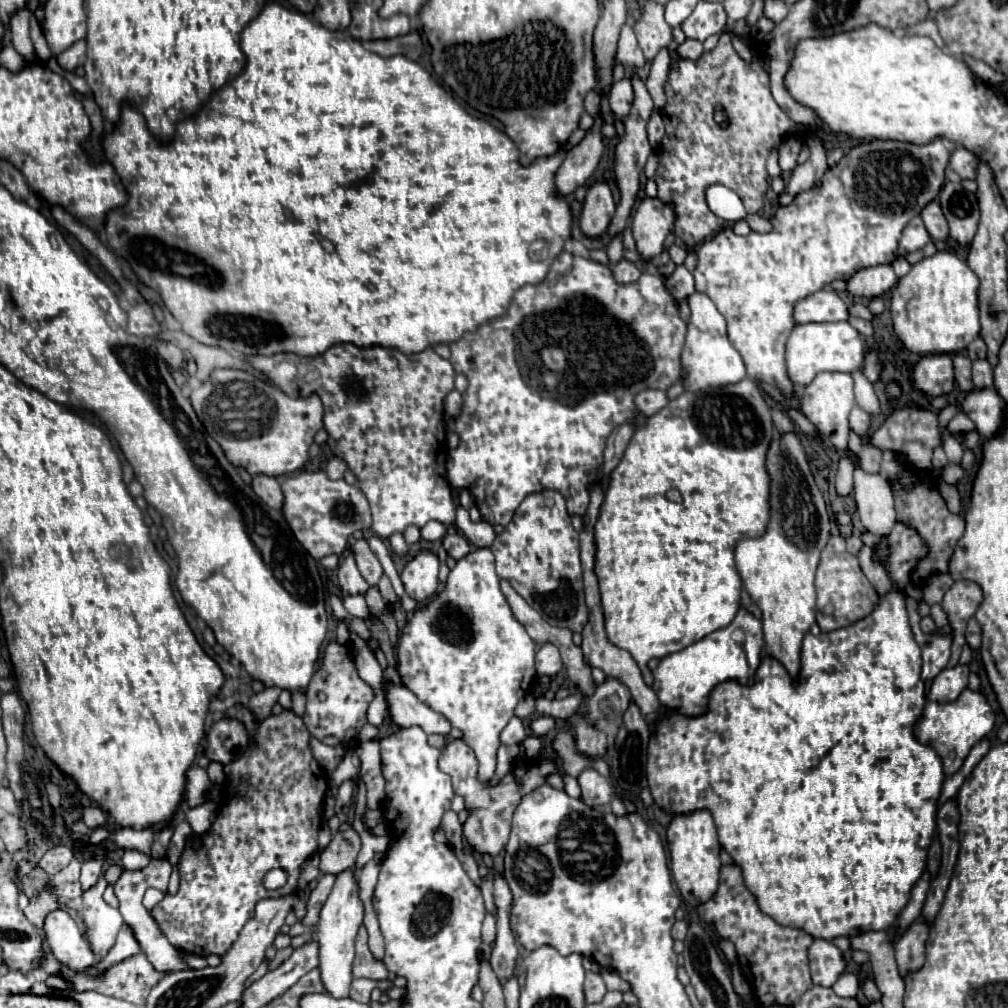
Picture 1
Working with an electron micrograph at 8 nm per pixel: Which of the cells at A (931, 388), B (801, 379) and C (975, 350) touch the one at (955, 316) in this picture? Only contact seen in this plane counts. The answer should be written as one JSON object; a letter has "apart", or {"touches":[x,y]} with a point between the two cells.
{"A":{"touches":[935,353]},"B":"apart","C":{"touches":[970,342]}}

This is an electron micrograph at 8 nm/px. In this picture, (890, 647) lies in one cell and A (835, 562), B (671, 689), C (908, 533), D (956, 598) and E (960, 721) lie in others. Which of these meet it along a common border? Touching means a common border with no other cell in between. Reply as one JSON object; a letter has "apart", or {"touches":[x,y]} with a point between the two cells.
{"A":{"touches":[854,622]},"B":{"touches":[712,690]},"C":{"touches":[898,587]},"D":"apart","E":{"touches":[924,743]}}

